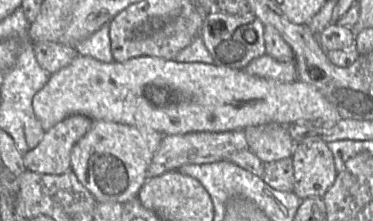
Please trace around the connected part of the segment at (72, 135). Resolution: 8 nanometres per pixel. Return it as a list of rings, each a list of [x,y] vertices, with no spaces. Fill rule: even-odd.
[[[72,114],[45,131],[38,146],[23,156],[27,170],[52,175],[69,171],[71,151],[89,131],[93,121],[87,115]]]

